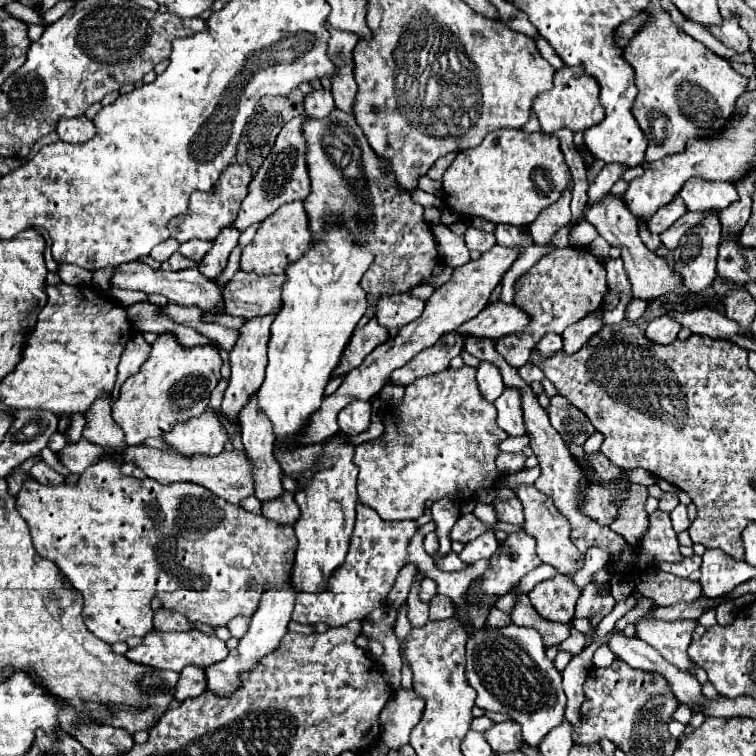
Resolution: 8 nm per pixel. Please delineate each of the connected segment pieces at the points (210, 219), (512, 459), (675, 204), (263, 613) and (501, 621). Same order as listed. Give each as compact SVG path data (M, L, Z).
M232 164L226 168L226 172L220 176L218 184L214 184L214 188L210 192L194 192L190 196L190 208L188 208L188 214L184 216L178 216L174 220L168 222L168 230L170 230L170 236L176 238L180 244L182 242L188 242L192 238L200 238L200 240L214 240L218 236L218 232L226 226L230 226L236 216L238 216L238 210L240 210L240 204L242 200L246 198L248 194L248 184L252 180L252 174L250 174L250 168L248 166L242 166L242 164Z
M522 452L520 454L500 454L498 456L498 464L504 470L504 474L514 474L514 472L524 470L524 462L526 462L526 456Z
M676 196L666 208L660 208L660 210L654 214L654 218L648 220L648 230L650 230L652 234L662 234L662 232L666 232L682 214L686 214L686 206L684 206L684 202Z
M286 584L282 590L266 590L262 594L262 602L260 608L256 610L256 614L250 620L250 628L248 632L240 638L238 646L234 650L230 650L228 658L224 662L212 664L206 668L206 680L208 680L208 692L214 692L218 696L230 696L234 692L234 688L240 684L240 676L246 670L252 670L258 666L258 662L270 654L274 648L278 648L280 640L284 638L284 634L288 632L288 622L292 616L292 608L294 608L294 598L296 592L290 588L290 584Z
M494 608L486 620L486 630L494 630L494 628L504 628L506 624L510 624L510 614L500 612L498 608Z

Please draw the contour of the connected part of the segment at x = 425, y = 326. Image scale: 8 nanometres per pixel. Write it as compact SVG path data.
M494 246L484 252L478 260L470 260L468 264L464 266L458 266L454 268L452 272L452 278L434 290L434 294L426 300L426 308L422 312L422 316L410 324L406 324L396 338L390 338L388 342L380 344L372 354L366 356L366 360L354 368L352 372L348 372L344 376L344 382L342 386L332 394L332 396L326 396L322 406L318 408L318 412L314 412L304 436L302 436L302 442L304 444L312 444L312 442L320 442L328 436L334 436L338 432L338 424L336 424L336 414L354 398L360 398L360 400L370 400L372 396L376 396L380 392L380 388L390 380L390 374L400 368L402 364L406 364L410 358L414 358L418 352L422 352L424 348L432 346L438 342L438 338L446 332L454 332L458 326L462 326L464 322L472 320L486 304L488 304L488 298L490 298L490 292L496 288L496 284L500 282L502 274L510 268L510 264L518 258L518 252L510 250L510 248L504 248L504 246Z

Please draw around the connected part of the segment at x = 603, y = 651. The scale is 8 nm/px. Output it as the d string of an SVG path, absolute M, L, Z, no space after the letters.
M603 645L599 647L592 658L592 662L595 667L608 667L614 661L615 656L610 651L608 645Z

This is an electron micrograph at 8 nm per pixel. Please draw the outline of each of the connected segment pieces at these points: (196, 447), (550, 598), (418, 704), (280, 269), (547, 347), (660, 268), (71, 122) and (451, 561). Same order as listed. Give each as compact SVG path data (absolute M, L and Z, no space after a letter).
M208 406L198 418L186 420L186 424L176 424L174 430L162 436L168 450L174 450L182 456L218 456L228 438L214 414L216 410Z
M558 574L534 586L528 592L534 610L554 622L570 622L574 618L574 606L580 598L580 588L566 576Z
M396 690L380 714L382 742L392 750L400 750L408 744L410 732L420 722L422 710L424 702L414 690Z
M296 200L284 204L282 208L278 208L278 212L274 212L272 216L260 222L260 228L256 230L252 244L248 244L242 250L240 268L256 274L284 274L294 260L300 260L304 256L308 244L310 244L310 232L308 232L308 216L304 210L304 202Z
M544 334L542 340L536 344L536 350L538 350L538 348L540 348L542 354L550 356L552 352L562 350L562 338L560 338L558 334Z
M608 192L602 200L598 200L598 202L594 202L594 204L588 204L588 208L586 208L586 220L588 220L592 226L596 226L598 234L600 234L604 240L608 240L612 246L620 248L620 252L622 252L620 258L624 260L624 268L626 268L626 272L628 272L634 298L652 300L652 298L662 298L662 296L666 296L666 294L670 294L670 292L676 292L676 294L680 294L680 296L686 296L686 294L688 294L686 288L684 288L682 282L680 282L680 276L678 276L672 268L668 268L668 264L666 264L660 256L656 256L654 252L650 252L650 250L642 244L640 232L638 232L638 230L640 230L640 228L638 228L638 220L630 214L630 210L626 208L626 204L624 204L620 198L612 196L612 194Z
M84 116L82 118L62 118L58 122L58 128L56 128L58 136L62 142L70 142L70 144L82 144L86 140L90 140L96 132L94 124L90 120L86 120Z
M450 552L448 556L436 560L436 566L438 568L444 568L444 570L466 570L466 568L470 568L470 564L462 562L456 552Z

